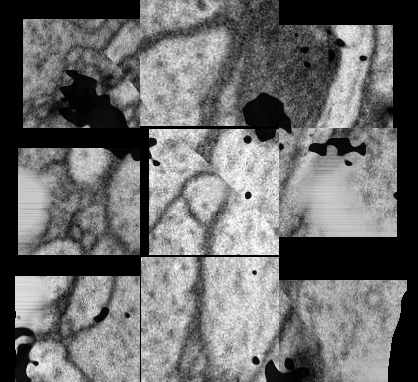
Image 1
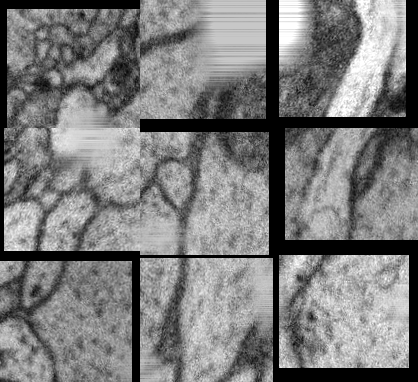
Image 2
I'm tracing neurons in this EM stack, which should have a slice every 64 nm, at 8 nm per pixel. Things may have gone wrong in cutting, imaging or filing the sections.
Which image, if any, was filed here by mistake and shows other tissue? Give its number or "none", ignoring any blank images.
none

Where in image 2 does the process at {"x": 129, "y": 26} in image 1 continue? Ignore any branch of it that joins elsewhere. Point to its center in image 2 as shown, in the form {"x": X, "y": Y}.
{"x": 89, "y": 72}

